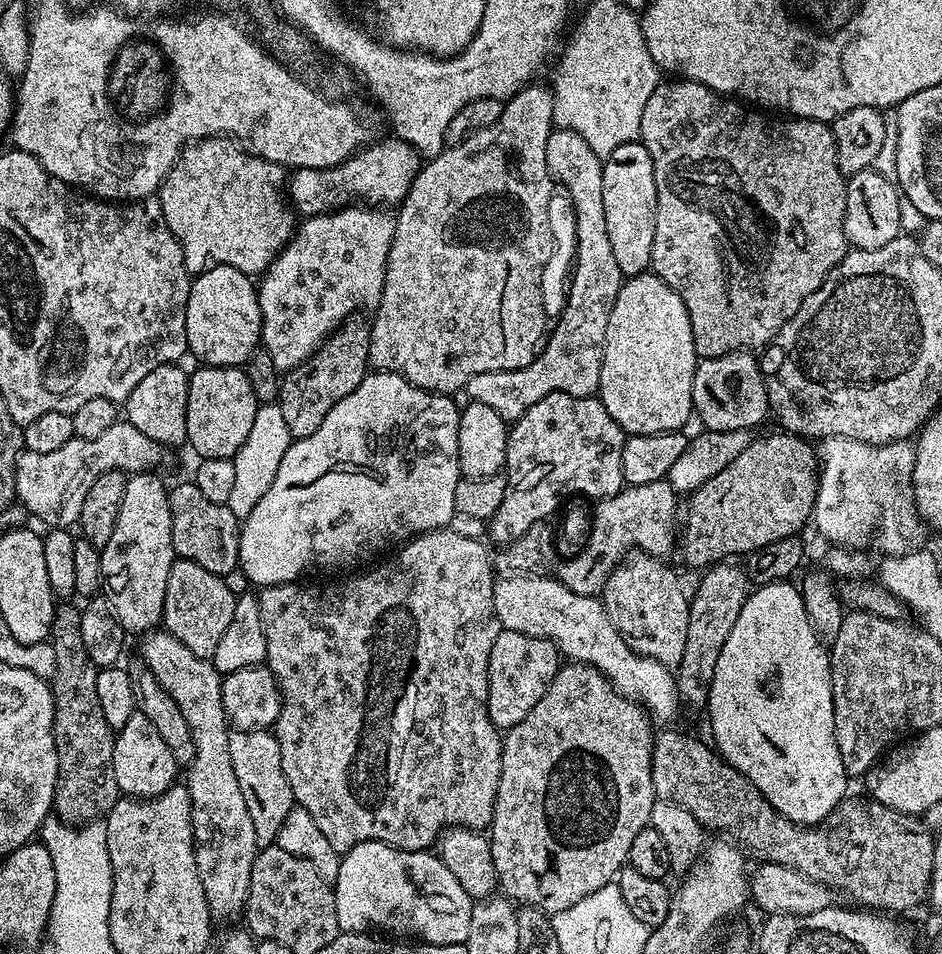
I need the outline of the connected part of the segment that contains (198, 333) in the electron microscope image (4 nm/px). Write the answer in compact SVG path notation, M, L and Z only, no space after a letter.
M214 264L193 279L190 298L186 302L186 338L188 352L213 368L234 368L247 365L252 353L261 347L262 310L260 293L253 277L225 264Z

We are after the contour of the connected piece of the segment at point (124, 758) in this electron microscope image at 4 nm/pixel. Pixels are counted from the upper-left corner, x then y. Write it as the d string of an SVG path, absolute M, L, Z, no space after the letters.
M135 712L115 733L114 742L114 778L125 797L137 800L149 800L177 783L178 765L170 746L158 735L158 729L146 718L146 714Z

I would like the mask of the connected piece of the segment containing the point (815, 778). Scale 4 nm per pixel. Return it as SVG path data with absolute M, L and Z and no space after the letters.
M795 583L762 584L755 590L749 591L746 602L738 614L738 622L734 622L734 630L730 630L730 638L726 638L726 646L722 646L722 654L718 658L718 670L714 674L714 682L708 691L707 712L708 720L712 723L712 736L716 739L714 741L716 751L723 756L727 764L734 766L763 794L766 802L770 802L770 806L778 810L778 814L782 814L790 822L815 826L821 823L822 818L827 818L840 805L840 801L845 799L847 792L844 791L848 788L850 777L848 771L842 766L842 754L838 754L838 742L834 738L832 657L829 649L816 635L814 626L810 626L804 597L801 596L799 587Z

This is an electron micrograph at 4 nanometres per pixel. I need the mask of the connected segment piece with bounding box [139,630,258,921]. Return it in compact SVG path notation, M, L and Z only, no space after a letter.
M153 630L143 637L140 644L139 659L154 674L160 685L178 702L178 710L186 717L190 725L190 734L194 738L194 758L187 765L188 780L186 787L192 803L192 837L196 840L196 861L198 878L202 878L202 890L206 894L208 908L217 921L228 920L231 916L239 917L244 910L250 890L250 870L258 845L254 838L254 825L250 822L250 813L246 811L246 798L238 787L238 778L234 778L234 762L230 762L230 725L222 706L222 673L211 662L211 659L193 654L189 648L182 646L178 638L169 632Z

